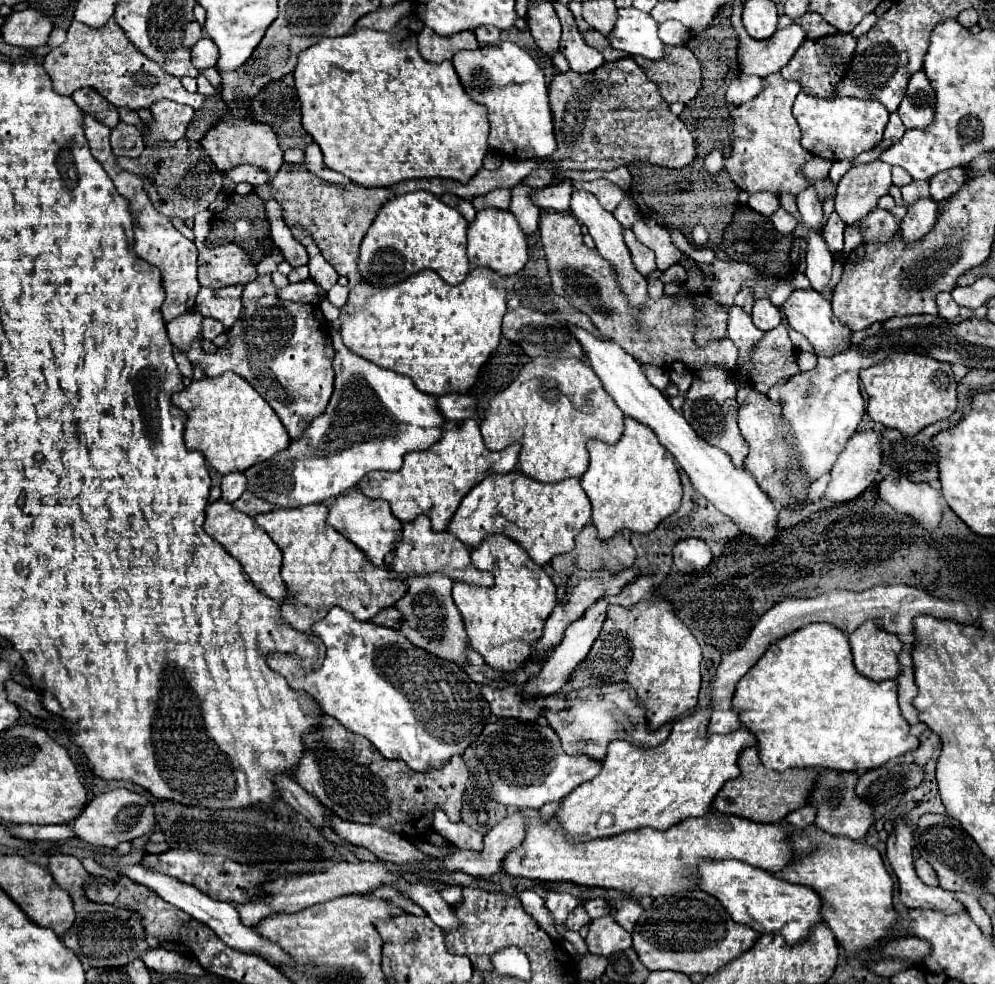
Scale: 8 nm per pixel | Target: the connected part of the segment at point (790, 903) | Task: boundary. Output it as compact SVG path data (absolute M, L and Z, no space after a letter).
M706 861L700 863L700 883L698 889L716 895L720 903L728 909L736 923L748 925L758 933L780 933L788 945L804 941L812 927L822 921L822 899L818 893L804 885L792 885L776 875L752 867L742 861Z

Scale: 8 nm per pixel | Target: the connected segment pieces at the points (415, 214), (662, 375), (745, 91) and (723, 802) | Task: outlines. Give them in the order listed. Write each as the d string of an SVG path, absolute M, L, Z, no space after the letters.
M416 191L416 193L406 193L402 197L394 197L380 209L380 215L374 219L372 227L368 229L360 245L360 261L358 261L360 279L372 287L390 287L424 269L432 269L448 285L458 285L470 273L470 265L466 257L466 227L468 227L466 219L456 209L448 207L438 197L434 197L432 193Z
M642 365L642 371L644 371L644 375L648 377L648 381L650 381L654 387L658 387L660 391L664 391L666 385L670 383L668 373L662 371L662 369L656 367L656 365Z
M740 75L736 77L728 91L726 91L726 101L732 103L732 105L740 105L740 103L746 103L750 101L752 97L756 97L756 93L760 93L762 89L762 79L756 77L756 75Z
M746 747L740 751L738 767L740 767L740 775L724 783L724 787L714 797L712 809L726 815L738 815L756 823L782 823L784 815L804 807L808 789L816 779L814 769L788 769L788 771L766 769L760 763L756 747Z

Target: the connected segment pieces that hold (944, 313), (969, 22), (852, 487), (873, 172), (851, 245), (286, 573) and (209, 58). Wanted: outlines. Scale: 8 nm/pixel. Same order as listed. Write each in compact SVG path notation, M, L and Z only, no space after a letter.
M940 293L940 295L936 297L936 303L938 303L938 315L940 315L942 319L954 321L954 319L958 317L960 307L956 305L956 301L952 299L950 293Z
M966 9L966 11L962 11L962 13L958 15L958 21L960 21L960 25L966 27L966 29L974 27L974 25L978 23L978 13L976 13L976 9Z
M860 431L860 433L854 433L852 439L848 441L846 449L840 453L840 457L836 459L834 467L830 469L832 473L832 481L826 489L826 497L832 501L832 503L846 503L846 501L852 501L856 499L868 485L874 483L876 479L876 473L880 471L882 467L882 433L880 431Z
M876 159L852 167L839 181L834 207L845 224L850 225L874 211L878 199L888 193L890 165Z
M858 223L846 227L846 245L844 245L844 251L846 251L846 253L854 251L854 249L862 243L862 239L860 239L860 229L858 229L856 225L858 225Z
M322 503L320 505L304 505L298 509L276 509L276 511L258 515L254 519L254 523L258 527L262 527L270 535L270 539L280 547L280 551L284 553L282 579L286 583L288 595L292 595L284 603L292 605L294 609L282 609L282 617L296 631L310 633L312 625L318 623L320 619L324 619L332 607L342 607L344 611L352 613L356 619L370 621L380 609L392 607L398 599L402 599L402 595L405 595L408 590L408 586L403 580L392 577L392 573L388 569L372 565L372 561L368 561L368 557L358 547L354 547L352 541L348 541L344 535L340 535L334 527L330 527L326 523L326 511L324 511Z
M204 37L192 47L192 63L198 71L204 71L208 67L216 67L218 63L218 47L212 43L212 39Z

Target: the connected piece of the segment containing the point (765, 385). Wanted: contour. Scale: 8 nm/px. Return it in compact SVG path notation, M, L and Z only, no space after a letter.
M784 325L764 333L762 341L752 351L752 365L754 371L750 373L750 381L762 393L768 393L770 387L780 379L800 373L796 363L796 349Z

